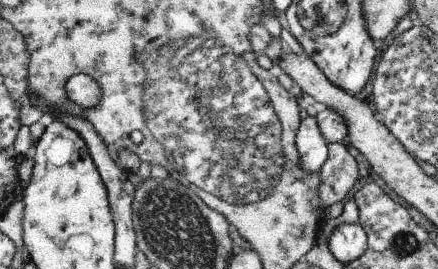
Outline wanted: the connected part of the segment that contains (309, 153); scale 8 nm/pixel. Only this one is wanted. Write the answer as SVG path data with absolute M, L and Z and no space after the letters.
M307 116L301 120L295 141L301 169L305 173L320 173L327 161L328 141L321 135L315 117Z

